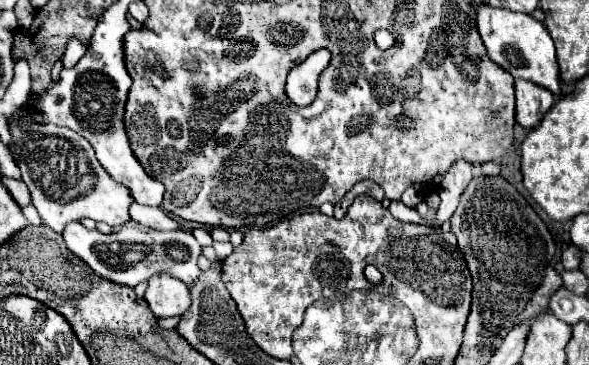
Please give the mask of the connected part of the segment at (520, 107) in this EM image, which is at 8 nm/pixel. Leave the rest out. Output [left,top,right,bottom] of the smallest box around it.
[515,79,553,129]

